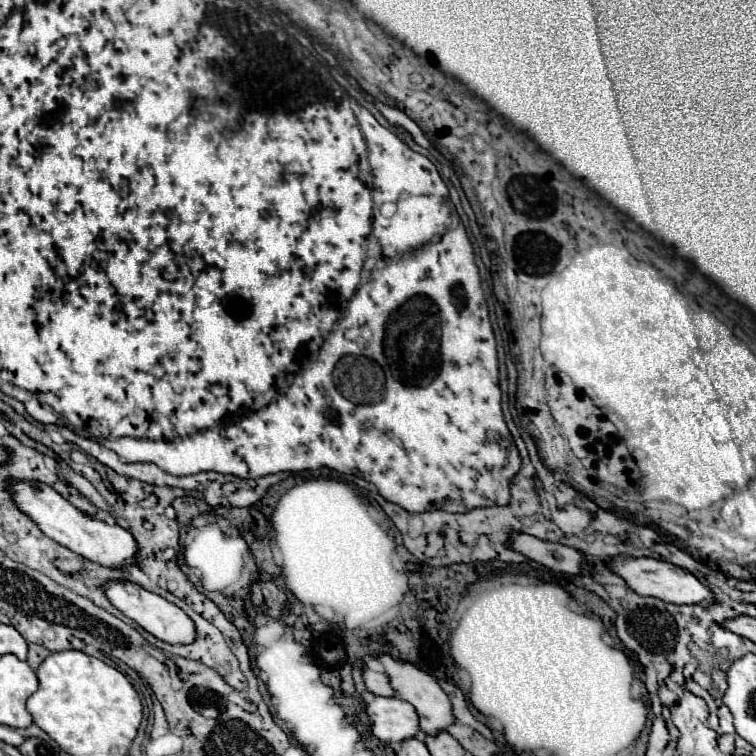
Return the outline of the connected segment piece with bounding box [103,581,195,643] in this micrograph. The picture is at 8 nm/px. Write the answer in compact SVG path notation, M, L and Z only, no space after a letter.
M107 581L107 583L103 583L103 593L115 609L119 609L123 615L133 619L137 625L141 625L153 637L167 641L167 643L191 643L193 641L193 637L195 637L193 621L177 605L169 603L165 597L155 595L131 581Z

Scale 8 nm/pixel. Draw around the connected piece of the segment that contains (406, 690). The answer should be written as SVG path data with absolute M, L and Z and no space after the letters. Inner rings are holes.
M381 655L379 659L381 659L383 667L385 667L385 673L389 673L389 677L391 677L391 685L393 685L397 697L401 697L403 701L411 703L411 705L417 709L419 719L421 719L421 729L423 729L427 735L437 735L437 733L441 733L441 731L447 731L447 727L455 723L455 715L453 715L449 697L445 695L445 691L439 687L439 683L437 683L429 673L425 673L423 669L419 669L419 667L413 665L413 663L395 661L395 659L389 657L389 655Z

